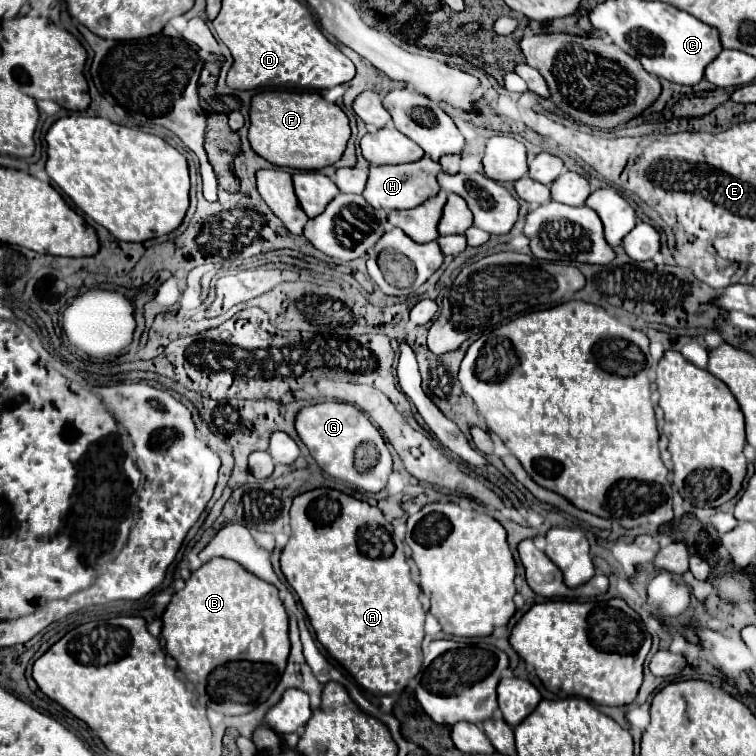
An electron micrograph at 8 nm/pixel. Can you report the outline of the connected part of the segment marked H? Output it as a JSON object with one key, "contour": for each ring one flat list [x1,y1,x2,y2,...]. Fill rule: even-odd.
{"contour":[[423,156,417,162,409,164,397,164,397,166,371,166,371,174,367,180,367,188,363,192,363,198,373,206,373,208,383,208,387,212,391,210,407,210,407,208,417,208,425,200,437,196,439,192,439,182,437,174,441,172,439,162,429,160]]}

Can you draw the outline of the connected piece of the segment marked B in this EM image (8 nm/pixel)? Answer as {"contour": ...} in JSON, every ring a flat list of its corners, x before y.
{"contour":[[213,558,203,564,185,582,185,588,173,596,163,612,163,638,167,652,177,660,187,682,193,684,205,706,225,716,245,714,265,702,279,684,289,656,287,612,277,588,227,558]]}

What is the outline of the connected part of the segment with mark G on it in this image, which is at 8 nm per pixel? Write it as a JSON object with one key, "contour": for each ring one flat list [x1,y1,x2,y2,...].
{"contour":[[321,402,305,406,297,412,295,430,301,442,309,448,313,460,331,478,353,484,365,492,381,492,393,468,391,454,379,430,371,420,351,404,345,402]]}

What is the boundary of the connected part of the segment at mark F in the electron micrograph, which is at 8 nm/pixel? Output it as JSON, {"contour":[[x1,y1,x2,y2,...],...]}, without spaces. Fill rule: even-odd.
{"contour":[[265,90,251,98,251,148,265,160,281,168,321,170,335,164,351,136,349,118,337,106,327,102,317,92]]}

